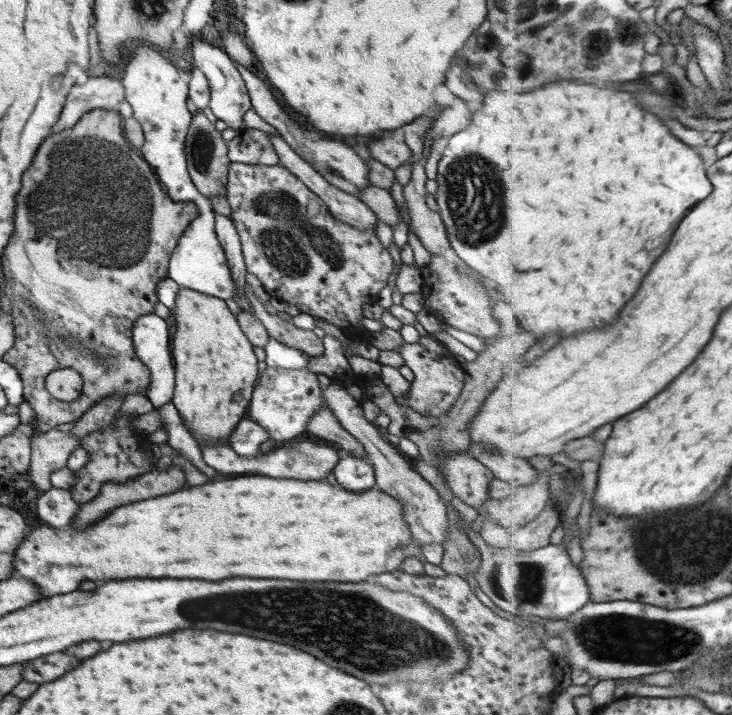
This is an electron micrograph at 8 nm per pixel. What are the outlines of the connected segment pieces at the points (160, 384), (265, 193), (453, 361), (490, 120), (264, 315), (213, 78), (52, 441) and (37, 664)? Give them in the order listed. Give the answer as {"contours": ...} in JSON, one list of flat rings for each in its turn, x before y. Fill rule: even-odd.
{"contours":[[[155,313,142,315,136,319,134,329,132,329,133,347,138,358,148,367,151,372,150,387,148,387,147,397,155,408,172,402,174,392,174,363,172,352,170,352,170,332,168,325,161,317]],[[233,162,229,166,228,182,226,184,227,202,231,207,231,218,237,228,240,236,240,244,242,244,242,256,246,262,246,270,250,274,258,277,262,282,262,286,272,298,279,298,280,302,289,302,295,304,301,312,310,314,314,319,322,319,330,324,334,324,343,331,346,338,359,338,362,342,371,340,372,333,368,331,360,320,364,318,362,315,362,306,368,306,368,302,377,302,380,298,380,290,387,285,388,277,394,268,394,260,388,253,376,234,376,229,372,230,358,230,352,228,350,224,342,222,334,216,325,206,324,202,310,190,295,174,292,174,287,168,282,167,280,164,274,166,264,166,264,164,242,164,240,162]],[[421,337,414,345,405,344,398,348,405,365,411,368,414,378,409,388,408,405,417,413,424,413,434,418,454,407,456,399,460,396,465,383,463,366,456,355,432,337]],[[552,82,540,90,532,90,524,94,488,91,484,96,483,104,486,106,472,113,468,128,449,137,448,145,444,148,442,158,438,162,436,178,438,192,435,199,445,224,449,244,470,270,483,276,495,288,510,318,512,334,520,340,520,343,534,341,538,334,550,334,550,332,558,332,562,336,574,336,580,330,602,328,614,322,620,316,624,304,628,304,636,296,646,274,650,274,652,266,656,264,656,258,660,258,668,250,670,246,668,242,672,242,682,220,714,192,714,184,708,178,706,160,696,148,688,146,684,140,672,134,672,130,656,114,646,112,640,100,630,92,600,88,600,86,582,84,582,82,568,82,568,84],[506,302,520,304,522,322,518,322,520,318,514,318,514,314,510,314,512,310,506,308]],[[246,283,246,297,252,304,254,315,262,322,270,339,274,339,289,348,296,348,310,356,321,356,324,352,323,342,312,330,305,330,294,326,293,321,286,321,276,314,266,311,263,303,255,296]],[[202,38,194,40,194,44,189,44,192,49,192,58,194,67,198,68,207,79,211,91,211,100,209,107,215,114,216,118,226,123,226,126,232,130,242,130,245,112,251,105,251,99,246,89,245,81,242,79,240,72,235,68,233,60,220,45,205,43]],[[50,429,34,431,31,444,30,469,26,478,42,490,52,488,51,474,66,467,68,457,74,449,80,446,82,437,70,436,69,432]],[[68,652,52,653,28,661,21,671,21,676,23,681,36,684,52,682,54,678,62,676,64,672,72,670,78,664,80,664,80,660,74,656,68,656]]]}

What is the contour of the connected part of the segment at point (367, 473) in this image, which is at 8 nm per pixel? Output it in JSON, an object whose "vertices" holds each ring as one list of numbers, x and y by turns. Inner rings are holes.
{"vertices":[[342,454,340,460,338,460,335,468,333,469,334,476,336,476,336,482,344,488,344,490,350,490,350,492,364,492,364,490,370,490,375,487,375,470,369,460,364,458,356,458,354,454]]}

